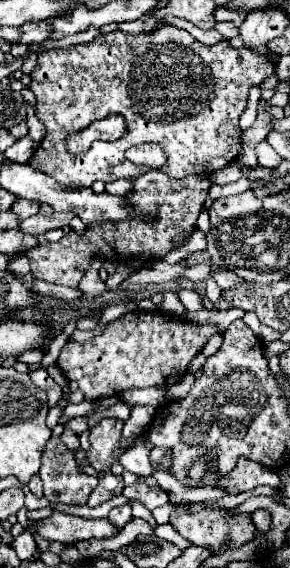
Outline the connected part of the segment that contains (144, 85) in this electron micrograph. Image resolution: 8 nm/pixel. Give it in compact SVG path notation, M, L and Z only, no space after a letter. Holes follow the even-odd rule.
M162 27L158 31L140 35L112 31L98 35L86 45L44 51L38 55L36 69L30 73L30 89L36 95L38 107L36 115L46 127L46 137L32 157L32 167L42 169L58 183L68 187L88 187L98 177L104 177L104 183L116 179L134 181L138 175L150 171L150 168L128 161L125 151L128 147L154 141L168 155L168 163L161 168L162 173L168 177L184 179L188 175L210 175L238 159L242 149L242 129L238 127L238 119L246 111L248 89L252 85L260 85L268 75L272 75L272 71L274 63L254 55L250 49L234 49L228 41L206 47L190 33L176 27ZM104 115L122 115L128 125L128 135L122 135L116 141L95 141L83 155L68 153L66 137L70 135L70 127L88 127L96 119L104 119Z

